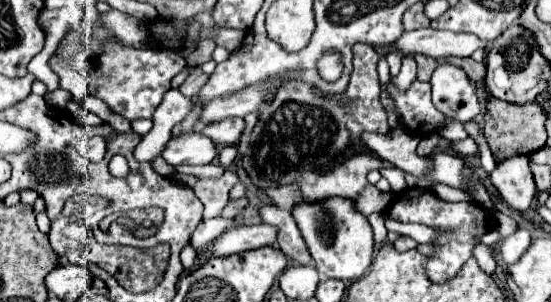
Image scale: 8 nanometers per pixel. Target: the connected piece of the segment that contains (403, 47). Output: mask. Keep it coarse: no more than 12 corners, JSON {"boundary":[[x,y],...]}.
{"boundary":[[405,31],[391,49],[433,59],[469,57],[489,43],[471,33]]}

